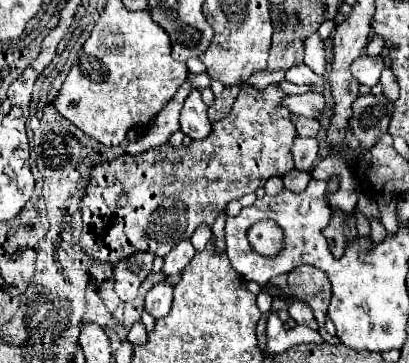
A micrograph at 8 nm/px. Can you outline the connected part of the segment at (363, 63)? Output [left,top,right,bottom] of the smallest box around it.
[350,54,384,88]

